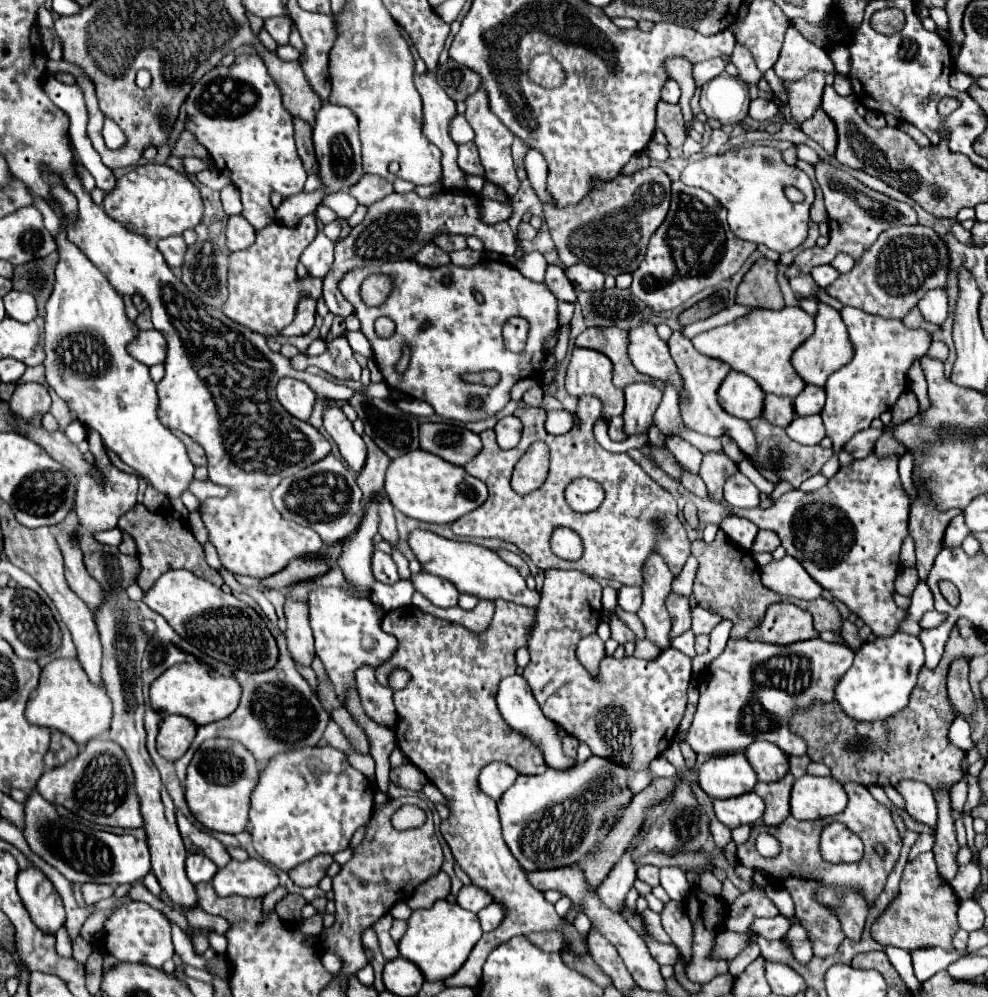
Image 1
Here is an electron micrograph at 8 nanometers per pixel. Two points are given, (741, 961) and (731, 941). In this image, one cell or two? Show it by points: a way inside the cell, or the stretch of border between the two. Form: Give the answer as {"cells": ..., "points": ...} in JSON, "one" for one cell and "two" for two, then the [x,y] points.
{"cells":"two","points":[[728,961],[733,960],[739,953],[741,953],[742,949],[746,946],[749,940],[754,938]]}

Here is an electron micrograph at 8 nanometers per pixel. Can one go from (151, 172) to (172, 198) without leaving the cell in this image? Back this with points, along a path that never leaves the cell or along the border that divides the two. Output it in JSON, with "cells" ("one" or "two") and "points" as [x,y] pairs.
{"cells":"one","points":[[171,178]]}

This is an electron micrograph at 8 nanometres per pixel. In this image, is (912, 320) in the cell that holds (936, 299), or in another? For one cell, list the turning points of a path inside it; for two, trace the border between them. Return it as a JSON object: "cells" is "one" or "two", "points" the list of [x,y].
{"cells":"two","points":[[918,307],[918,309],[921,311],[921,314],[923,315],[923,318],[927,322],[939,326]]}

